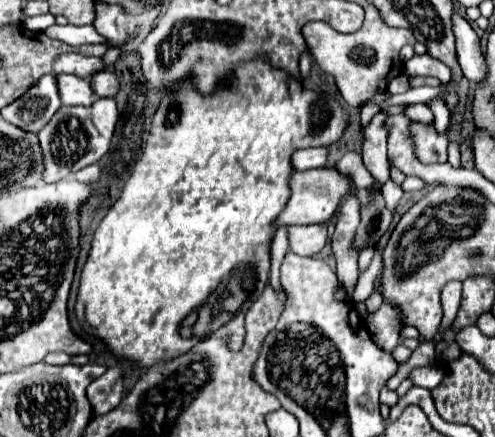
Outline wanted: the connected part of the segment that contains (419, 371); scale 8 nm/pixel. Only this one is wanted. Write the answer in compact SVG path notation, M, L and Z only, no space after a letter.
M416 367L410 371L410 379L414 385L420 385L420 387L426 387L426 389L432 389L436 387L440 381L442 381L442 371L438 367Z

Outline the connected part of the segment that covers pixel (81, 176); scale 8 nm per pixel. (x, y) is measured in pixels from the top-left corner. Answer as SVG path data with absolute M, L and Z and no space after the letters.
M92 163L92 165L84 167L84 169L80 169L74 177L76 177L80 183L94 183L94 181L98 181L98 177L100 177L100 165L98 165L98 163Z

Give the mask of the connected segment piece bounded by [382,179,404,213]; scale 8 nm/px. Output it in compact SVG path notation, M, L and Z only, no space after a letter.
M391 179L385 183L382 188L382 194L386 203L387 208L395 212L395 208L399 204L404 192L403 190L397 186Z

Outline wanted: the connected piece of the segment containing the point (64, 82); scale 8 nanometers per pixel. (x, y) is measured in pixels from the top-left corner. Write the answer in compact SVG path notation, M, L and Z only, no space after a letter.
M56 73L56 83L60 89L60 99L64 105L90 105L96 95L90 89L90 81L76 77L76 75L66 75L66 73Z

